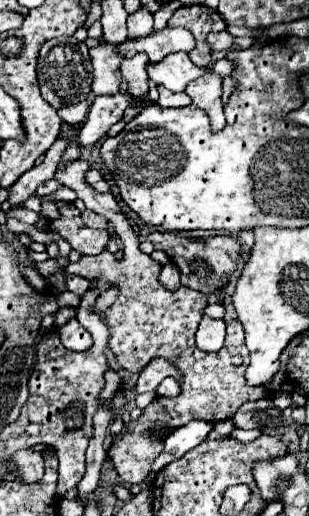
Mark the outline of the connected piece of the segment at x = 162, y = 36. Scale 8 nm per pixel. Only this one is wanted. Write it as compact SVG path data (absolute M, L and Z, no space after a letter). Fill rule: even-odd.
M165 27L163 31L157 31L157 33L151 33L143 39L129 39L127 43L123 45L117 45L117 51L129 59L137 53L147 53L149 55L149 61L151 63L159 63L165 55L169 53L175 53L175 51L191 51L195 47L195 41L193 41L193 35L191 31L187 29L169 29Z

